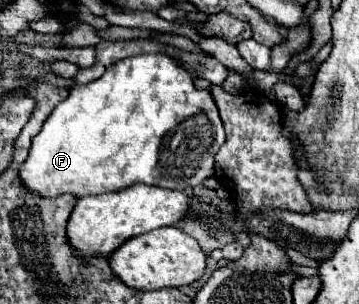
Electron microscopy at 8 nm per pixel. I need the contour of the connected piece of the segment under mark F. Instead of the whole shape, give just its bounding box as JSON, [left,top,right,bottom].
[19,54,225,198]

